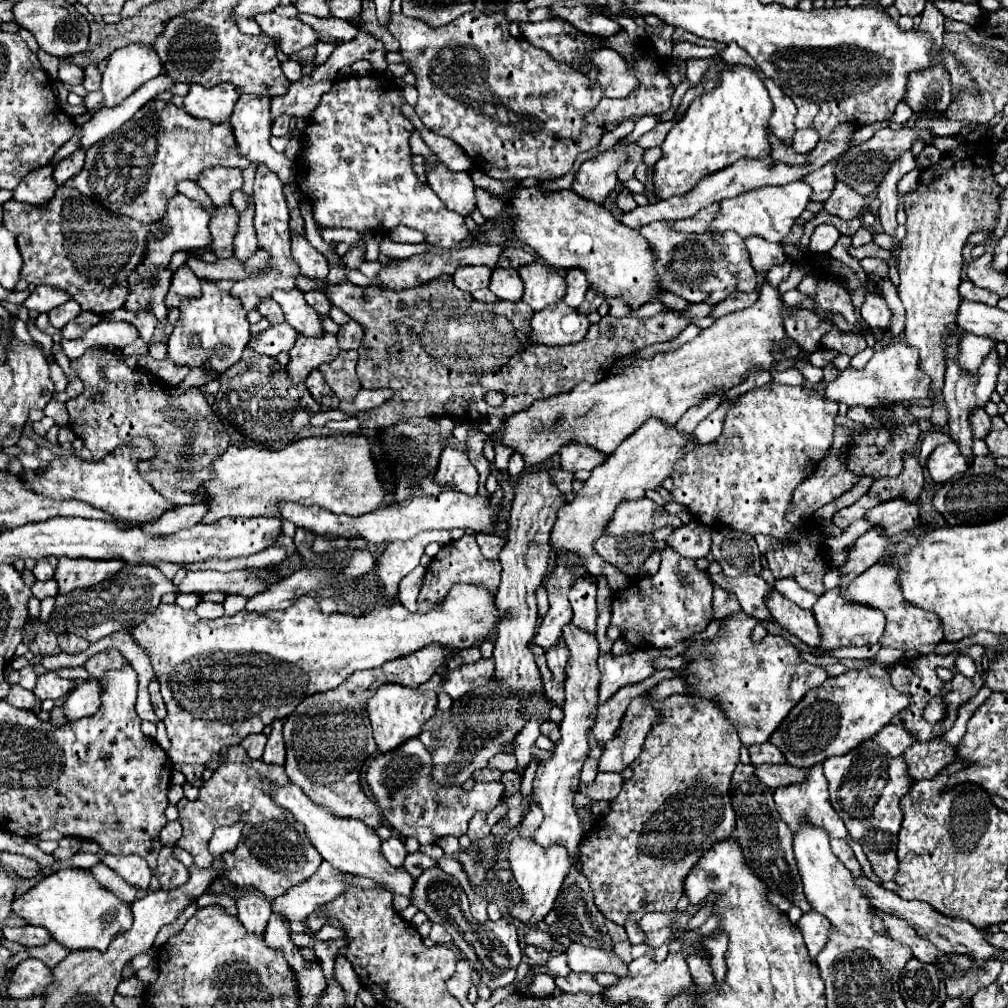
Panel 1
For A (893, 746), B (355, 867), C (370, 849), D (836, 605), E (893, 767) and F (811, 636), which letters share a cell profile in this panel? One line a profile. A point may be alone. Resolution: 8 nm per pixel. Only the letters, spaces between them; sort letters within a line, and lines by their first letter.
A
B C
D
E
F

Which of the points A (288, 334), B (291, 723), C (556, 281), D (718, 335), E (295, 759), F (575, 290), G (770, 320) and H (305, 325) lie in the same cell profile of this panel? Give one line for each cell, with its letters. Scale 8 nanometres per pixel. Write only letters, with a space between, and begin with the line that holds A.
A
B E
C
D G
F
H

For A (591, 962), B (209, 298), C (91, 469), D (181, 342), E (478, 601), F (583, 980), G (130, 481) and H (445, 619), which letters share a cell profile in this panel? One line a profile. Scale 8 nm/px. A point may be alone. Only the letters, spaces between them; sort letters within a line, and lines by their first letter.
A
B D
C G
E H
F

